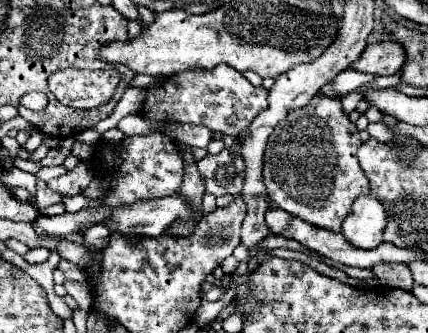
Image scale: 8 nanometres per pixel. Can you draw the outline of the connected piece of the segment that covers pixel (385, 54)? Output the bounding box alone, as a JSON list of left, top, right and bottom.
[352,41,404,75]

